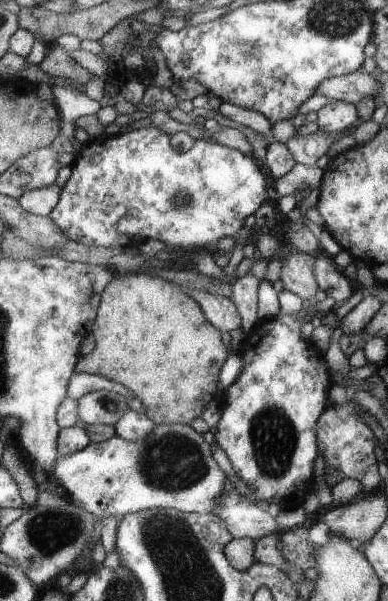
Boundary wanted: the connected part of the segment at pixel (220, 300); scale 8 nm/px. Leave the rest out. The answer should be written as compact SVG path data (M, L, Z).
M188 290L198 300L206 317L224 331L242 329L242 318L236 304L229 297L211 295L204 291Z

